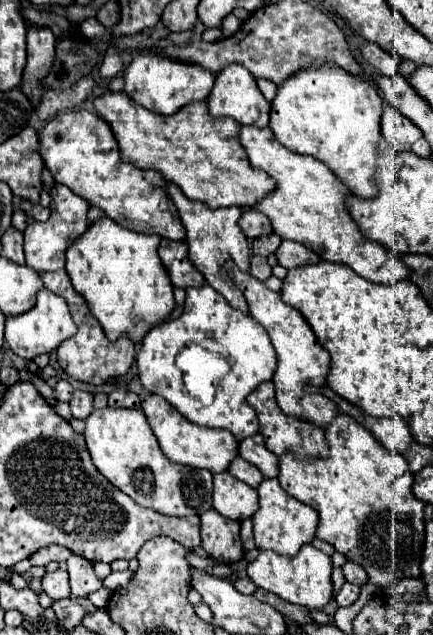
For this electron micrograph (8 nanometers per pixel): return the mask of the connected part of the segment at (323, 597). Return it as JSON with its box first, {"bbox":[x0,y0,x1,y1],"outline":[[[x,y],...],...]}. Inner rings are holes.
{"bbox":[247,544,333,610],"outline":[[[311,544],[301,546],[297,556],[281,556],[273,550],[261,550],[259,556],[249,562],[247,574],[259,586],[265,588],[283,600],[299,606],[307,606],[311,610],[321,610],[333,598],[333,582],[331,582],[331,556],[313,548]]]}

